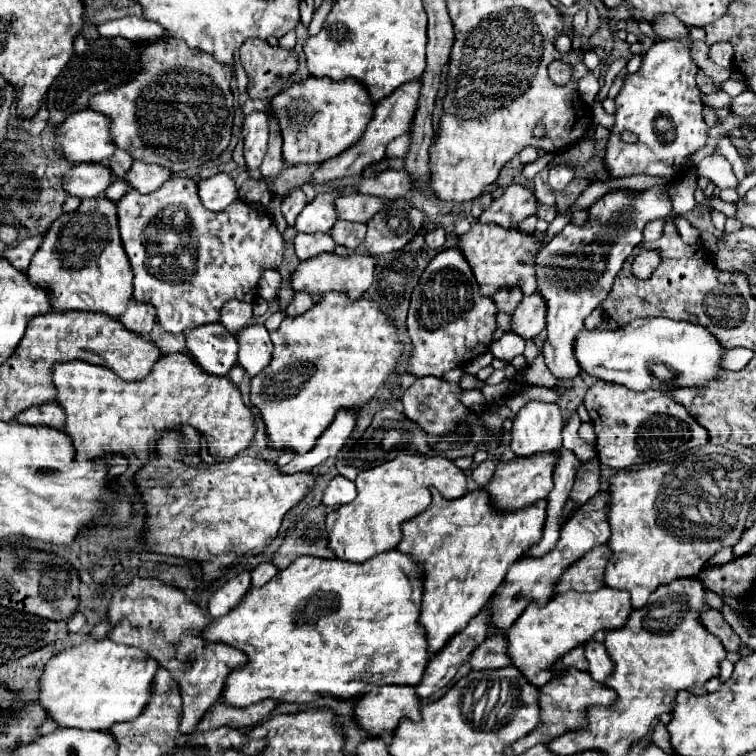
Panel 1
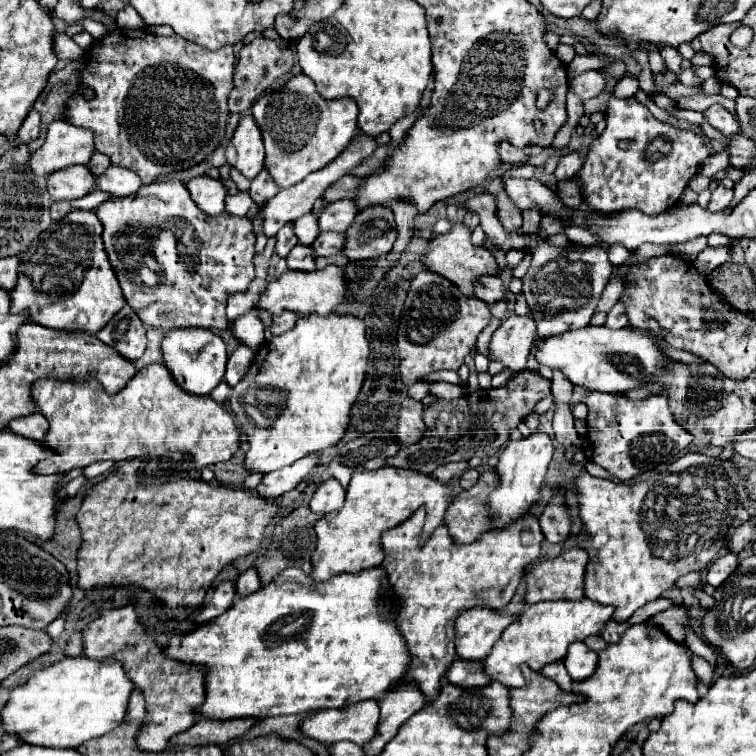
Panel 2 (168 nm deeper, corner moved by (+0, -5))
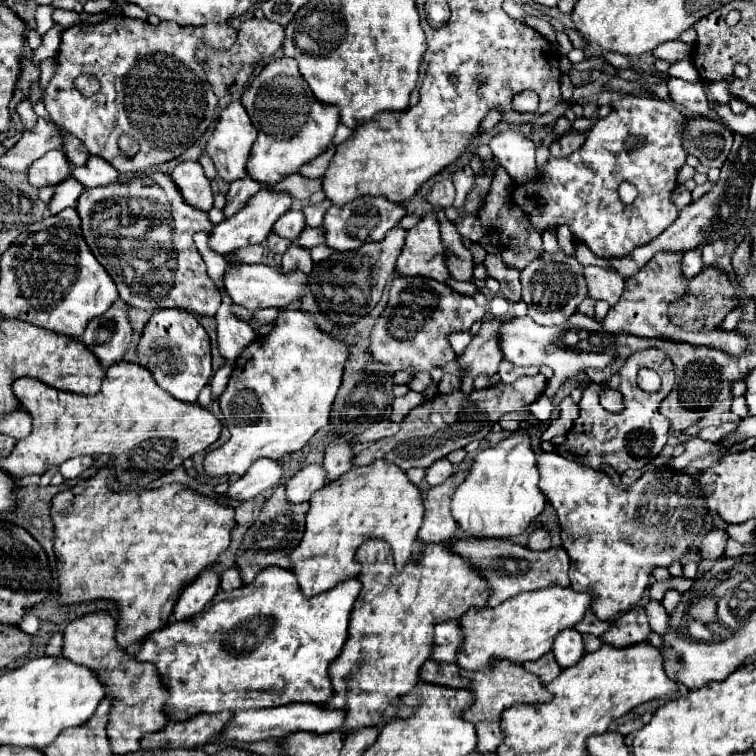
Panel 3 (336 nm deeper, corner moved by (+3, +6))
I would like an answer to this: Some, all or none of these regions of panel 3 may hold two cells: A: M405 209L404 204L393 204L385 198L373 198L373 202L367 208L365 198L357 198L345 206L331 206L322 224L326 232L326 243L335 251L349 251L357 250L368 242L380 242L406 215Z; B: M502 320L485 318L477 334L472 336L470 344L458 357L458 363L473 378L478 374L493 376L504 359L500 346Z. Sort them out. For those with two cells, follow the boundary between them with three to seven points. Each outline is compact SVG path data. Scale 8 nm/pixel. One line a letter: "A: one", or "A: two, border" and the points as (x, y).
A: one
B: one

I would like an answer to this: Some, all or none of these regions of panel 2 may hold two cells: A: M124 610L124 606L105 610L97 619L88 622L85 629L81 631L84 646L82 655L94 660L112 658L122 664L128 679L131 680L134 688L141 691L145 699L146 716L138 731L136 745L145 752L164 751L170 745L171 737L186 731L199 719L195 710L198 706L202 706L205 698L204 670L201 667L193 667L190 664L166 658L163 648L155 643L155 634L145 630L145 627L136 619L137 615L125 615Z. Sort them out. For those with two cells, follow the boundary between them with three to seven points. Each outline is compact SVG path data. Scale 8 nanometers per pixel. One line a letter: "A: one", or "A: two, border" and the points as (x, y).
A: one

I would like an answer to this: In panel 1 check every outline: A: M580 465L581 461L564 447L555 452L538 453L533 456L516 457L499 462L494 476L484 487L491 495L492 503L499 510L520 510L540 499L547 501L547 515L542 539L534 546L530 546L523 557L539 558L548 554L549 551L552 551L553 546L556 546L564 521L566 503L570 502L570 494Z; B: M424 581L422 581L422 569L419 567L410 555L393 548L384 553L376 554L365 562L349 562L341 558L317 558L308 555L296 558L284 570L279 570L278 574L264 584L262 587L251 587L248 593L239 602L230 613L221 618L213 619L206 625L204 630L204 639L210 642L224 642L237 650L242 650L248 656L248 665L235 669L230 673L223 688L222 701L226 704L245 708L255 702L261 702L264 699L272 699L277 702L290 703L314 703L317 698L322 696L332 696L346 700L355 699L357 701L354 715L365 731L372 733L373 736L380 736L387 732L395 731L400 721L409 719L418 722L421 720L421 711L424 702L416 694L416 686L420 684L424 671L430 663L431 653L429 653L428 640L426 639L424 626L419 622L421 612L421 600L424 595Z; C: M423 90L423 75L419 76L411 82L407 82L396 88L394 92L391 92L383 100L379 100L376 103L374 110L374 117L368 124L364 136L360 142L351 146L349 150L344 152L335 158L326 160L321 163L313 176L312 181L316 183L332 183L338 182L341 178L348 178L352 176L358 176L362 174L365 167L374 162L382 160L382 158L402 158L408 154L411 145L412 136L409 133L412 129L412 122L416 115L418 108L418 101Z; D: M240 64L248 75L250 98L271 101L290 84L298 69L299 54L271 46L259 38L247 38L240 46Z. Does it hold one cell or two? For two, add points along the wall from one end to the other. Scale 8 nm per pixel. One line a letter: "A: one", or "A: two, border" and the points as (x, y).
A: two, border (559, 451), (560, 457), (552, 472), (552, 487), (545, 499)
B: two, border (415, 687), (409, 684), (377, 684), (356, 700)
C: two, border (408, 133), (402, 133), (394, 137), (385, 147), (385, 156)
D: one

